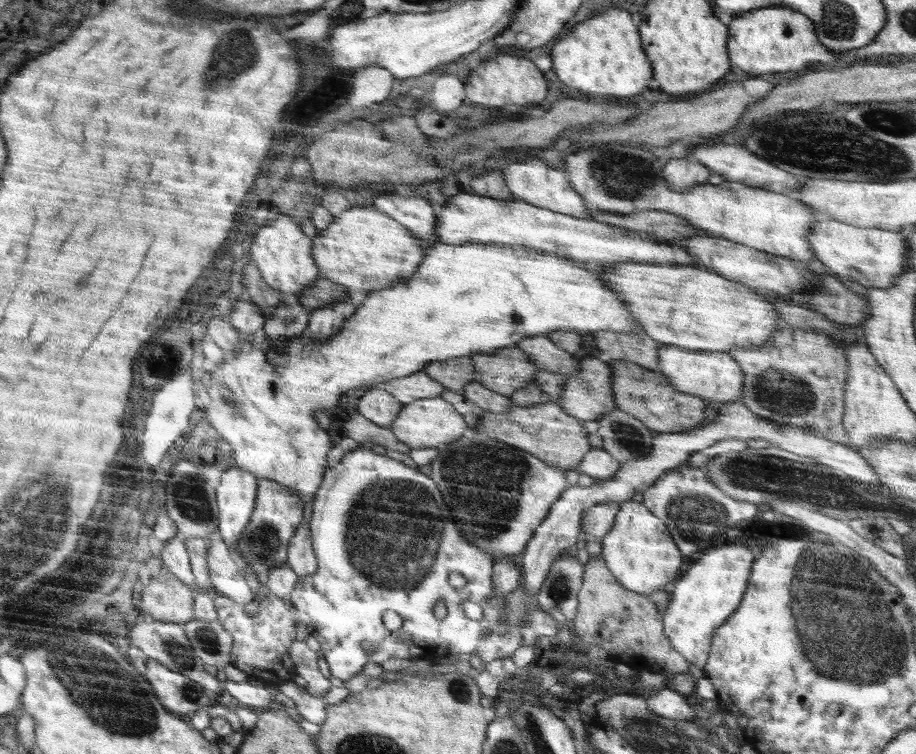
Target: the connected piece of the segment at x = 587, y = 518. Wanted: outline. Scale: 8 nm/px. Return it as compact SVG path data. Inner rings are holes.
M606 501L586 509L581 516L581 532L587 538L601 540L612 529L620 503Z

